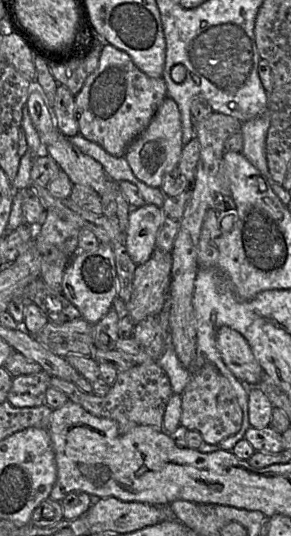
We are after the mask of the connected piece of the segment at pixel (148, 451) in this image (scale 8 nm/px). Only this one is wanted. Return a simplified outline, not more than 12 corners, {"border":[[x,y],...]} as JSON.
{"border":[[67,401],[48,425],[49,499],[72,492],[153,506],[147,489],[180,454],[169,434]]}

